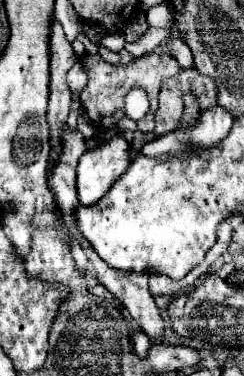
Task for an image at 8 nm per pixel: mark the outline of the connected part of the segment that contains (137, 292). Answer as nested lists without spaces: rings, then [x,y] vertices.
[[[82,239],[80,245],[82,245],[82,249],[86,251],[88,259],[92,261],[92,267],[94,267],[94,271],[96,271],[96,275],[98,275],[98,281],[128,309],[128,313],[130,313],[130,317],[134,319],[134,323],[136,323],[152,341],[162,341],[162,339],[164,339],[166,323],[164,323],[164,319],[162,319],[162,315],[160,315],[160,309],[158,309],[154,297],[152,297],[150,291],[148,291],[148,275],[146,275],[146,273],[120,273],[120,271],[116,271],[116,269],[112,269],[112,267],[108,267],[108,265],[104,265],[104,261],[100,261],[100,257],[96,257],[96,253],[92,253],[92,247],[88,245],[88,241]]]

